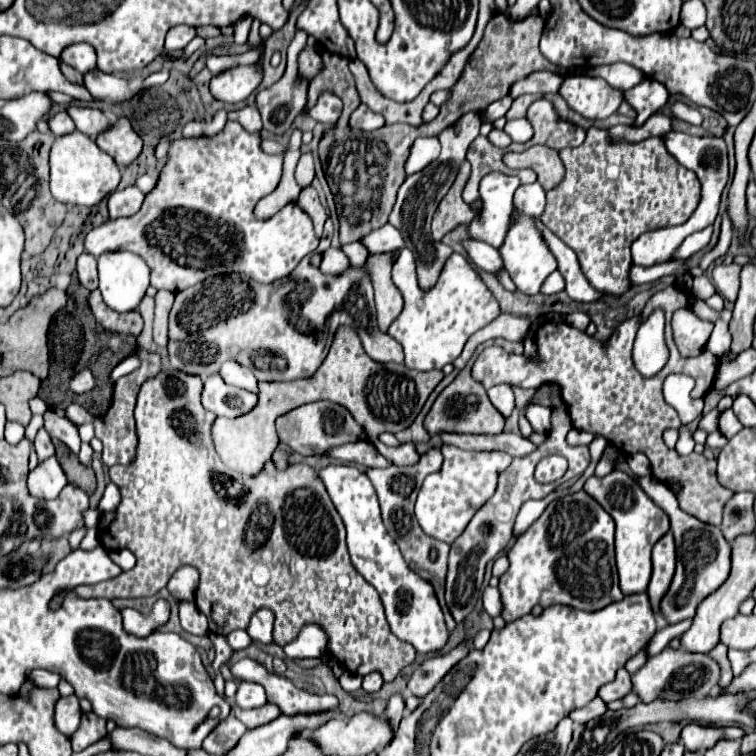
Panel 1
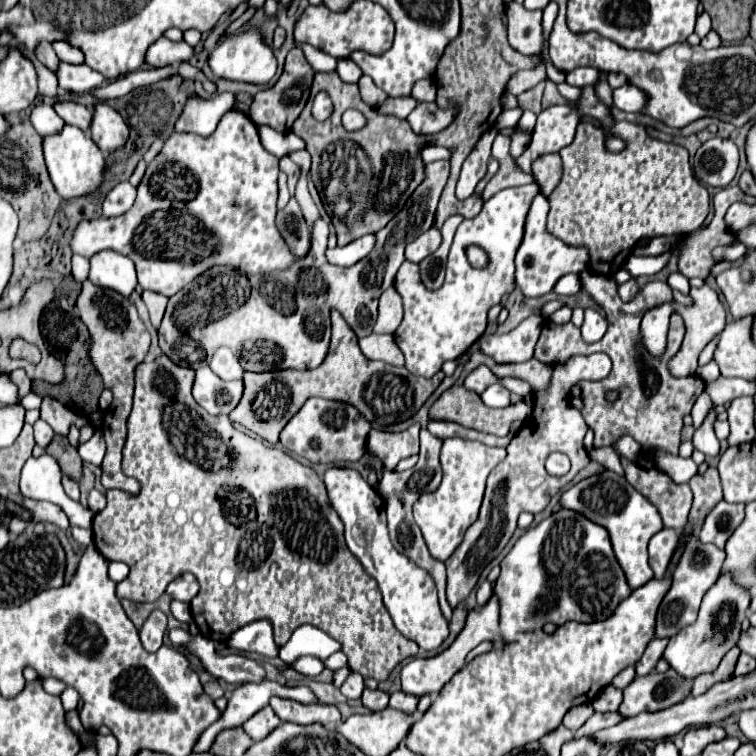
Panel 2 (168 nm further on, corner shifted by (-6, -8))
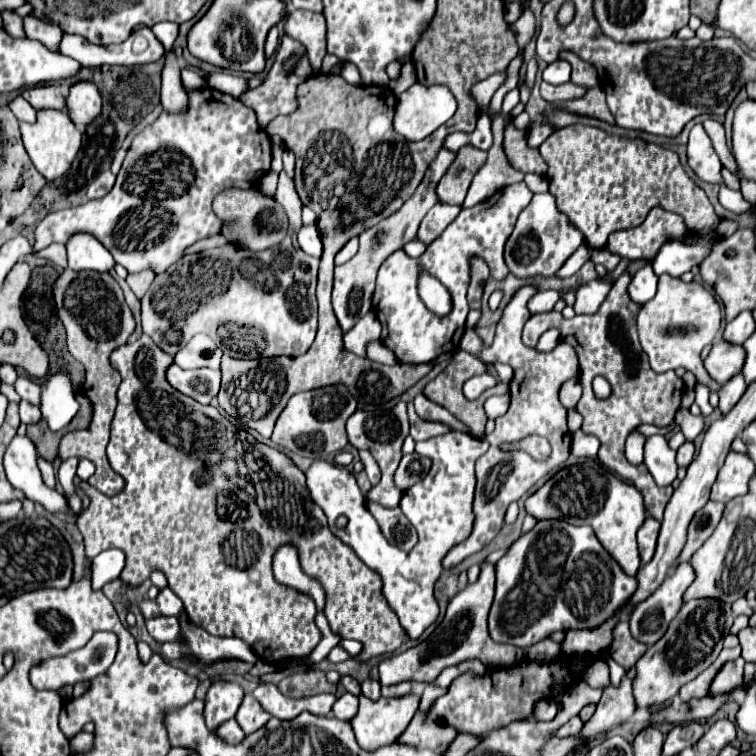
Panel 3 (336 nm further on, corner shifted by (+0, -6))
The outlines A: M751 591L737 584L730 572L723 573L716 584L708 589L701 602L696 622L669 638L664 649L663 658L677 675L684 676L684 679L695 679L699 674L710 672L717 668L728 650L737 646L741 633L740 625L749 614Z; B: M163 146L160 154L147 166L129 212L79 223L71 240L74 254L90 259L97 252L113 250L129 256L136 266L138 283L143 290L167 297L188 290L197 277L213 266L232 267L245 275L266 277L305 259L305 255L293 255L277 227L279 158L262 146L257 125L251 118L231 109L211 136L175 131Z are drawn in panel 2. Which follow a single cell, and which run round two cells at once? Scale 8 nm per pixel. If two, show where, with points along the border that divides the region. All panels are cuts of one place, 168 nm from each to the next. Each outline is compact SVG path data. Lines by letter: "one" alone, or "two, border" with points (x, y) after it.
A: one
B: one

